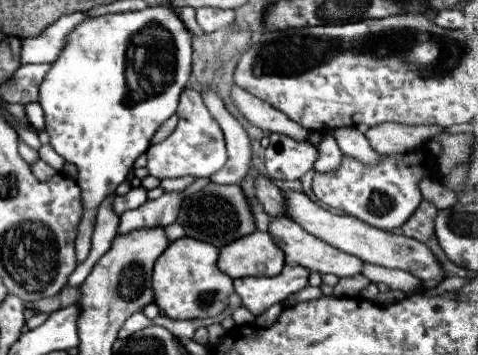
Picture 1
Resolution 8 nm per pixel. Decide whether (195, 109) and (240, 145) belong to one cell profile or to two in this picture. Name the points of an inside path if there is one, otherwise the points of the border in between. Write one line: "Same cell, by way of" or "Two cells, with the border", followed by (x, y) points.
Two cells, with the border (202, 94), (202, 100), (205, 102), (206, 108), (209, 109), (214, 120), (221, 126), (226, 150), (228, 151), (228, 159), (225, 166), (213, 174)

